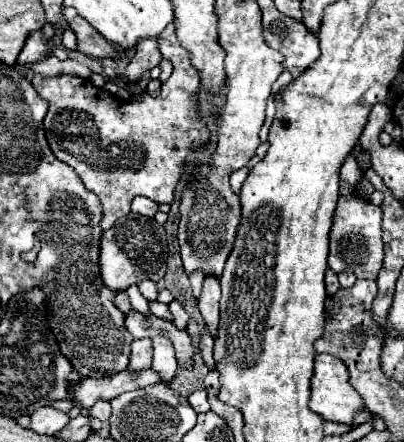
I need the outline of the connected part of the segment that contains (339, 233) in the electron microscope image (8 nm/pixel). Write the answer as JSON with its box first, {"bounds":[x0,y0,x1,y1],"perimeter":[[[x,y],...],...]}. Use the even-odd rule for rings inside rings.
{"bounds":[329,182,385,280],"perimeter":[[[341,182],[341,192],[337,200],[337,210],[333,216],[333,226],[329,232],[329,268],[333,272],[353,272],[357,278],[377,280],[379,270],[385,258],[383,228],[381,228],[381,208],[373,206],[367,198],[357,192],[357,186]],[[345,188],[351,188],[351,194],[343,194]]]}

